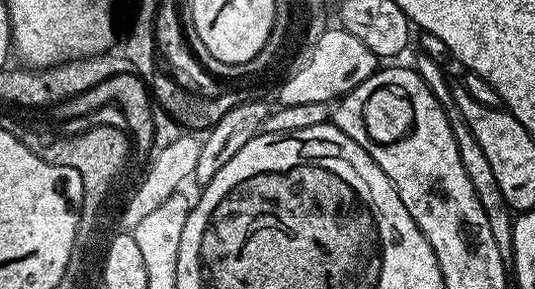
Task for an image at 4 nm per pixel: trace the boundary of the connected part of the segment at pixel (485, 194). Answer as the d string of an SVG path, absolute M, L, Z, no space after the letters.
M417 55L414 61L416 72L426 82L426 86L434 94L434 98L444 107L446 118L450 122L450 130L454 130L454 142L458 142L458 158L462 158L462 167L466 170L466 175L470 177L470 186L474 186L474 194L478 194L478 202L482 202L482 210L486 210L486 222L490 222L490 234L494 234L494 243L498 245L498 254L505 262L512 258L512 221L514 219L513 209L508 207L506 198L502 198L502 189L498 186L498 178L494 178L494 170L490 167L490 161L486 158L486 153L482 151L482 146L478 146L478 138L470 134L470 126L466 126L466 118L462 118L462 110L452 97L453 85L448 84L444 77L445 69L438 62L424 55Z

